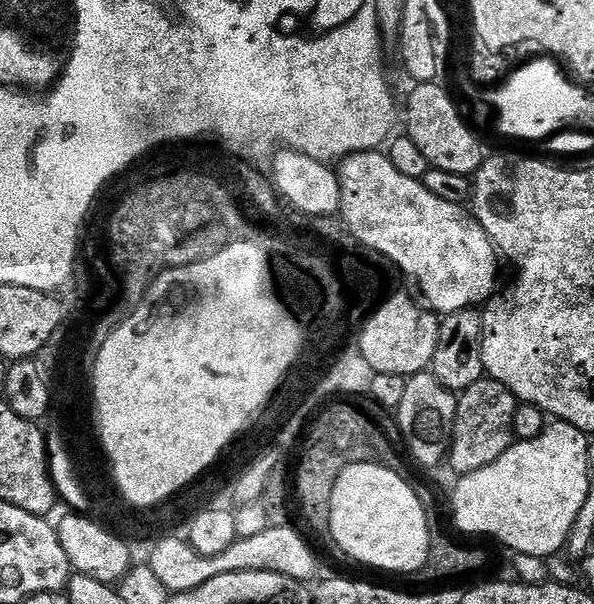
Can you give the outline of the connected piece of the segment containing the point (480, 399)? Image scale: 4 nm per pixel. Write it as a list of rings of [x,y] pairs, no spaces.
[[[490,377],[477,380],[469,389],[458,392],[457,417],[451,438],[449,464],[456,471],[456,476],[472,475],[477,469],[485,469],[485,465],[493,465],[501,453],[510,449],[516,442],[513,433],[513,413],[517,406],[515,394],[501,381]]]

